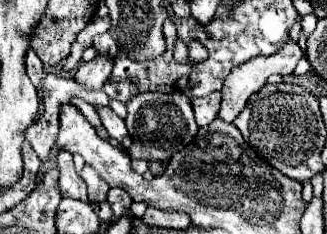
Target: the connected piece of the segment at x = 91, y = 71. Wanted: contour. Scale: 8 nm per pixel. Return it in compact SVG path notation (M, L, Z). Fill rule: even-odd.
M97 53L93 61L81 63L81 67L75 73L75 81L87 89L103 89L107 77L111 75L113 69L113 57L111 55L101 55Z

